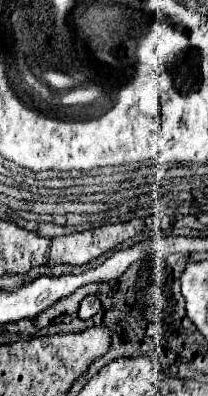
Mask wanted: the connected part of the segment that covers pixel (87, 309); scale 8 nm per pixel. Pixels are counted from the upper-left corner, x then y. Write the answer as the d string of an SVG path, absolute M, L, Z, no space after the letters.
M86 295L82 301L80 301L80 309L78 309L78 317L80 319L90 319L94 317L98 311L100 311L100 299L96 295Z

